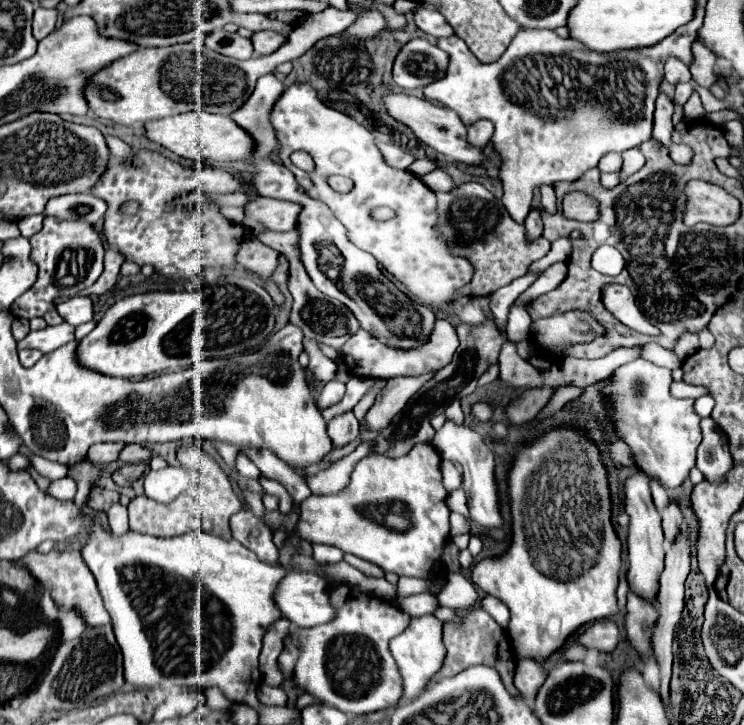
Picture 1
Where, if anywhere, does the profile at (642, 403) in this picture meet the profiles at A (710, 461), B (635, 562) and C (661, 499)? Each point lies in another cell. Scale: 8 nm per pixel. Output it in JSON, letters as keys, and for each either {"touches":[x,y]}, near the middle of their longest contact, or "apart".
{"A":{"touches":[701,441]},"B":{"touches":[644,472]},"C":{"touches":[660,482]}}

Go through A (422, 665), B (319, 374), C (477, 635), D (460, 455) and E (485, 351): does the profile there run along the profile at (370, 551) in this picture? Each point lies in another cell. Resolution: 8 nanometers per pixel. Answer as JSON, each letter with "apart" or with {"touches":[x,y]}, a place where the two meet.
{"A":"apart","B":"apart","C":"apart","D":{"touches":[436,450]},"E":{"touches":[405,454]}}

